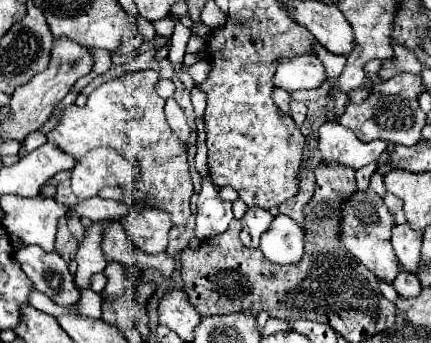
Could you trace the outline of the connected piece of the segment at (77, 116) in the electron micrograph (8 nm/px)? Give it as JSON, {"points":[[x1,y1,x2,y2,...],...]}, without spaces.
{"points":[[144,69,102,83,90,93,84,107,72,105,64,113,60,125,48,133,48,141,72,155,76,161,84,159,84,155,96,147,116,149,122,157,138,165,138,177,130,185,122,187,126,199,120,203,128,209,138,209,140,201,146,201,150,207,166,211,172,217,172,225,186,225,192,197,186,147,166,121,166,101,154,91,156,81,158,71]]}

